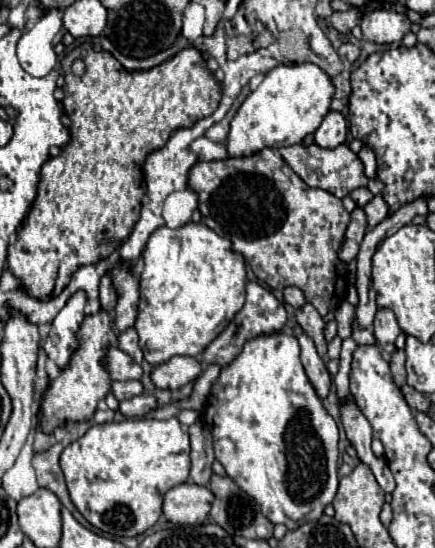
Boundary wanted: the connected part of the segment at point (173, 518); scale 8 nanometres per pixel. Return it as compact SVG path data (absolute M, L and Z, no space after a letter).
M184 482L164 494L162 514L172 524L202 524L210 512L212 492L206 486Z

